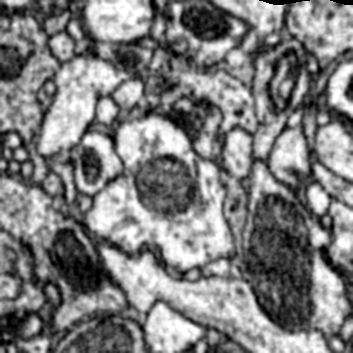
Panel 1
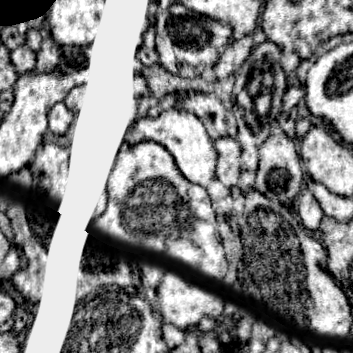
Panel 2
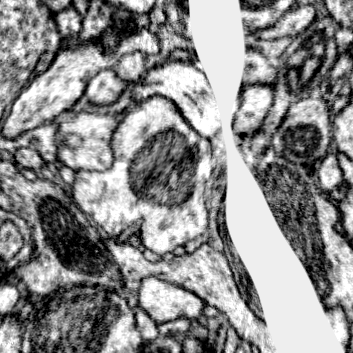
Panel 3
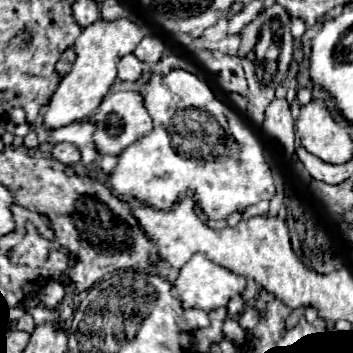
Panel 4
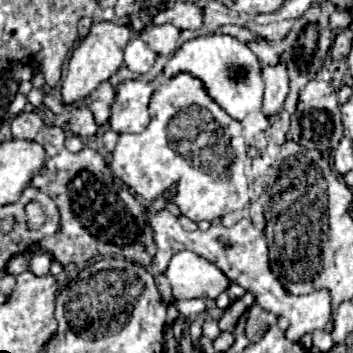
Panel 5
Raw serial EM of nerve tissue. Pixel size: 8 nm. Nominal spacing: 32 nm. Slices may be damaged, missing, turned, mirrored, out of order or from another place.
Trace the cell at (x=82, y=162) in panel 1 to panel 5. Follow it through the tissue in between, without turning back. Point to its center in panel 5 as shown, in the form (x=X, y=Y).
(x=130, y=115)

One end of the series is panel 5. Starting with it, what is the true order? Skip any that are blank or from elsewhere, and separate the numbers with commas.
5, 3, 2, 4, 1

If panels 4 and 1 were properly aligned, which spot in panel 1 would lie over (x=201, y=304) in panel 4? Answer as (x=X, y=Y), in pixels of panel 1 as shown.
(x=167, y=349)

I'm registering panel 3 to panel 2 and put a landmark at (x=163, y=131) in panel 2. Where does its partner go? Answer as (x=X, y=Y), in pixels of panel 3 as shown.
(x=167, y=82)

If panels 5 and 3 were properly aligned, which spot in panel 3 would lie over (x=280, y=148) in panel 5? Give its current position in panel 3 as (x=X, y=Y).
(x=259, y=162)

